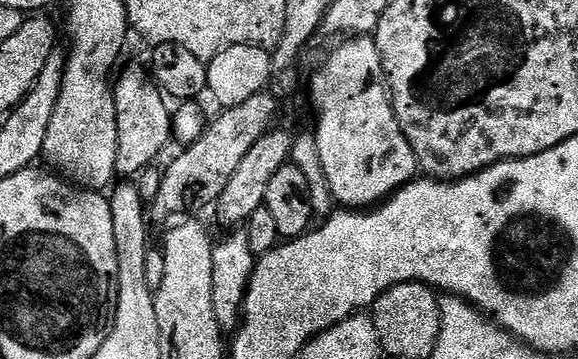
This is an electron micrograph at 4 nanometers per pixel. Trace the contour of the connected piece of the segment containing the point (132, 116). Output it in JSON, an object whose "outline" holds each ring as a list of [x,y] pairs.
{"outline":[[[139,68],[127,69],[118,82],[116,79],[113,89],[116,102],[116,170],[120,177],[131,178],[150,167],[158,159],[161,150],[172,141],[172,111],[167,108],[166,97],[152,77]]]}

